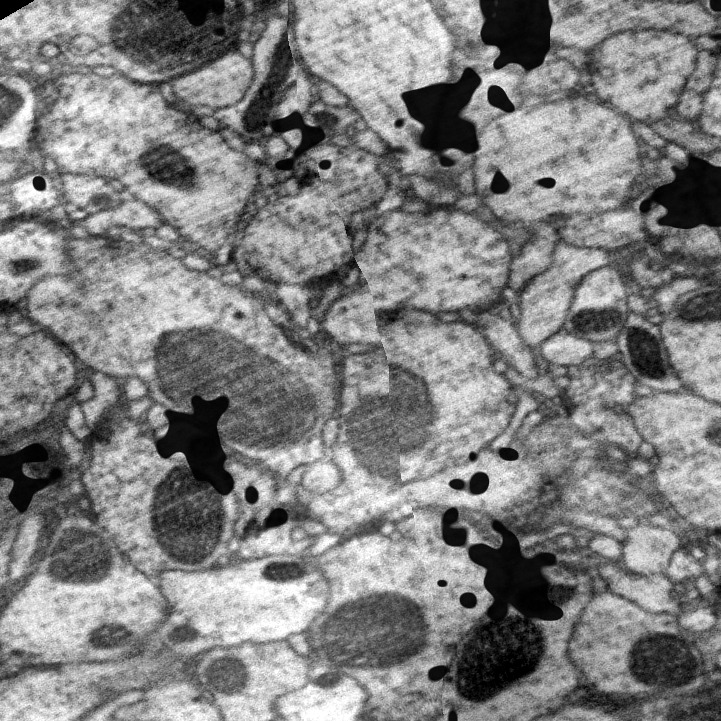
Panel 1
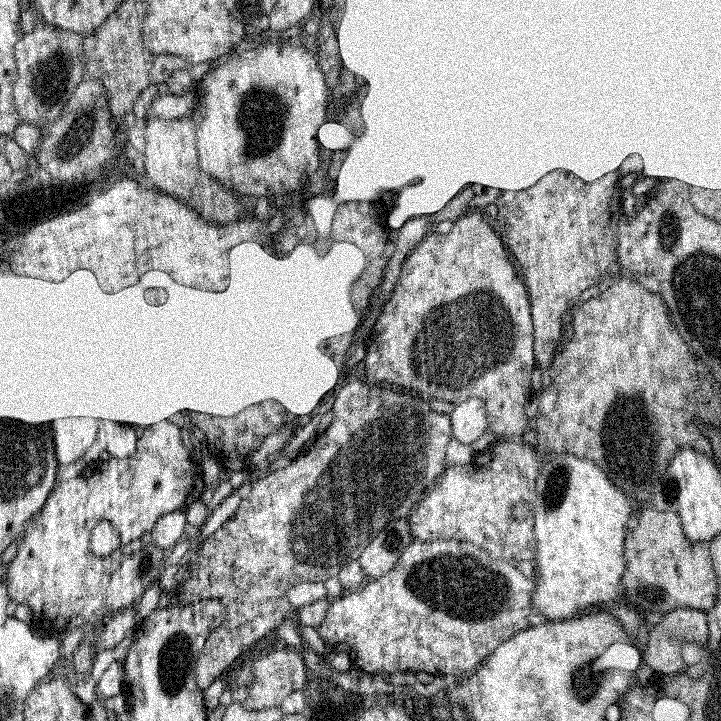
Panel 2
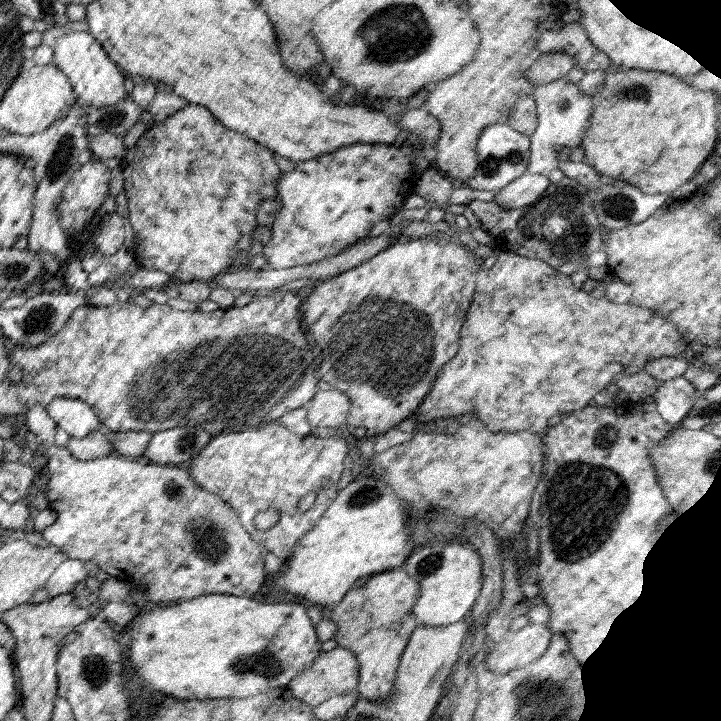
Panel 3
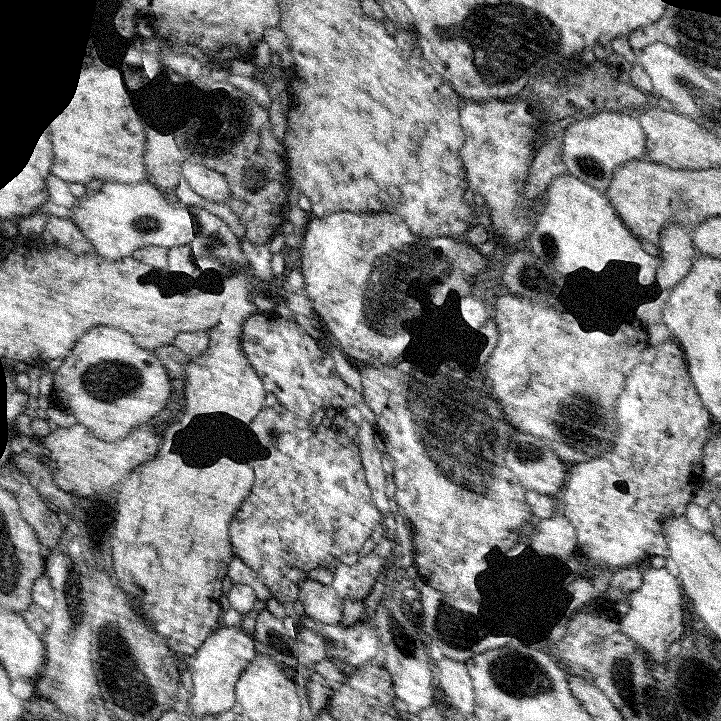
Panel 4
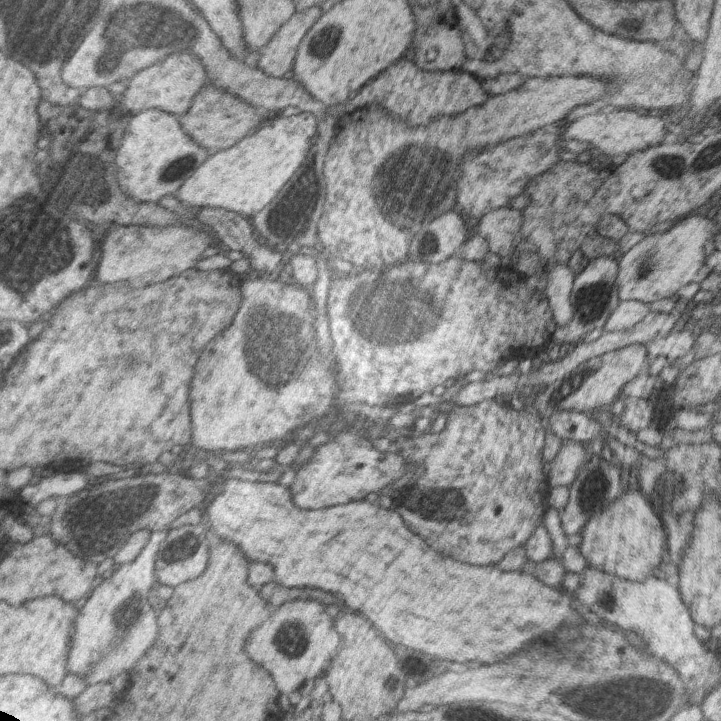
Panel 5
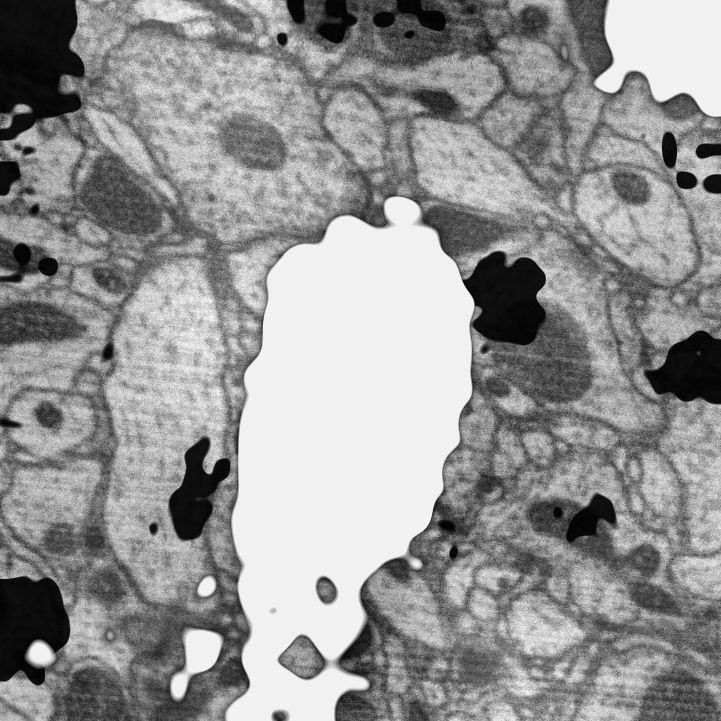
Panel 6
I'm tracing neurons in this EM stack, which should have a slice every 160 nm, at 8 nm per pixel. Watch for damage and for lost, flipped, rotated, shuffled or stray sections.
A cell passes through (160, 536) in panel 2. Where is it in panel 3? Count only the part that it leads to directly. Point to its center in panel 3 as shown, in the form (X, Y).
(54, 155)

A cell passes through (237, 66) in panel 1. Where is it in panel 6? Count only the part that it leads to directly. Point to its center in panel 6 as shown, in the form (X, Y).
(289, 658)

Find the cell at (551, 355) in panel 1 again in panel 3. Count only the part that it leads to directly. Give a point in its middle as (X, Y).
(527, 188)

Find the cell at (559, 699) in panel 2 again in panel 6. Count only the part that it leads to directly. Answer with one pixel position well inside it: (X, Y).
(637, 216)

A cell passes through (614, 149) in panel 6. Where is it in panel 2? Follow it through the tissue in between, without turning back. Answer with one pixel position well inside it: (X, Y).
(671, 645)

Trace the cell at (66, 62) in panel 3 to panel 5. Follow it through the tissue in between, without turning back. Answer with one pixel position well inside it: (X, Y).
(660, 615)

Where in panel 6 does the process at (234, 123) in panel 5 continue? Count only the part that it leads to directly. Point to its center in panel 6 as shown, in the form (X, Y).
(510, 118)

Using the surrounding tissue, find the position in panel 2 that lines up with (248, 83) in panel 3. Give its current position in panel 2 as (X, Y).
(203, 241)

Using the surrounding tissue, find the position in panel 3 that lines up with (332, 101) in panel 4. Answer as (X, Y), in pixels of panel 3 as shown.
(568, 311)

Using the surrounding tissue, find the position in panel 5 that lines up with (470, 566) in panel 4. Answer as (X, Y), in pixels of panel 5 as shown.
(537, 300)

